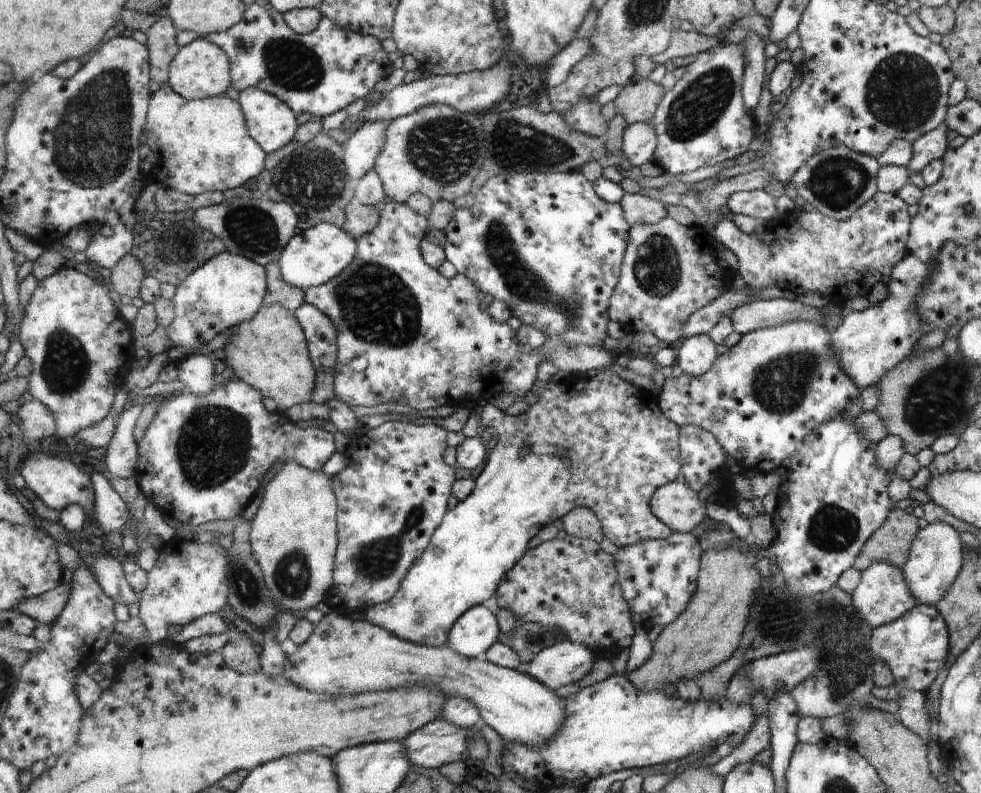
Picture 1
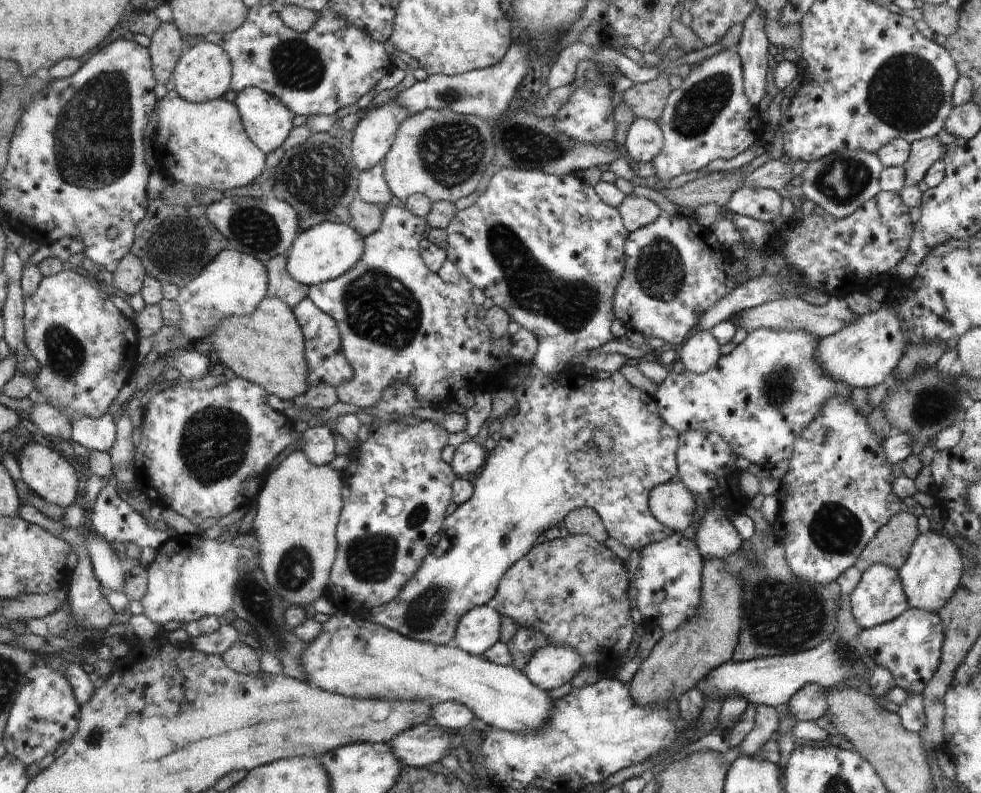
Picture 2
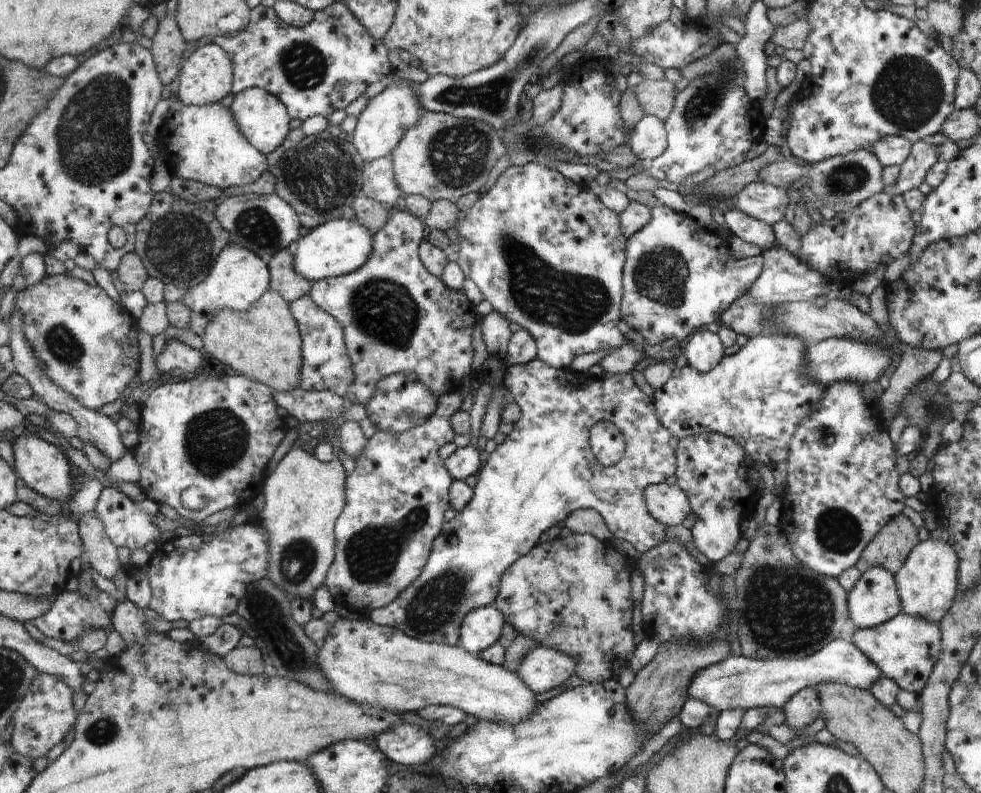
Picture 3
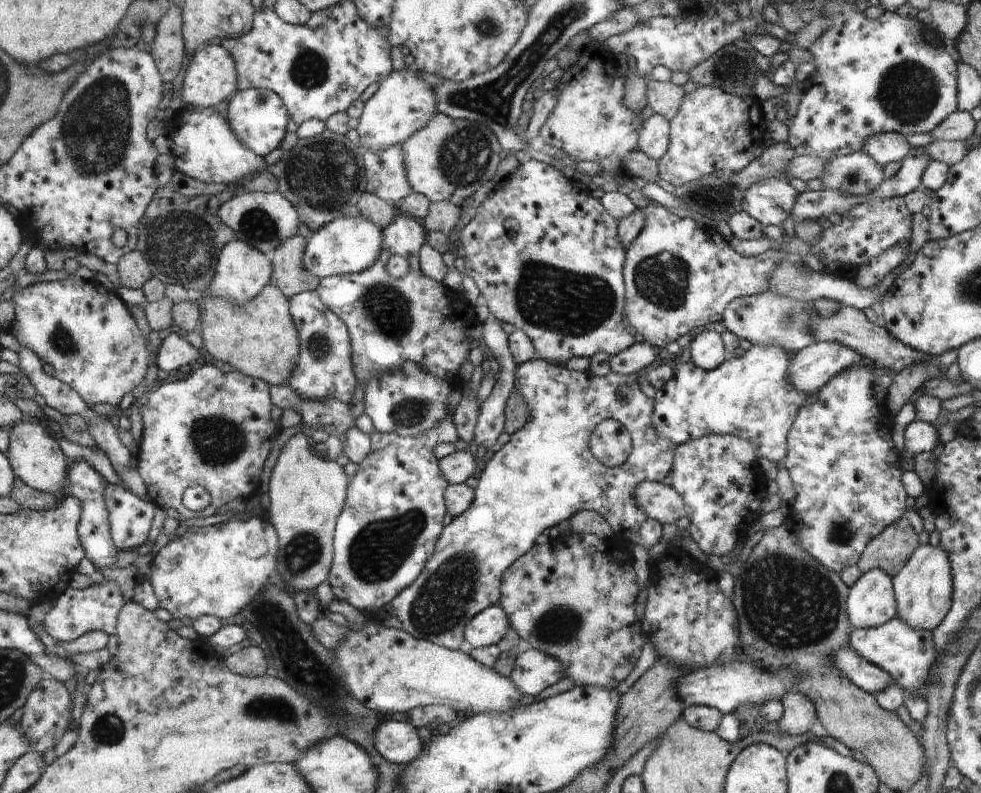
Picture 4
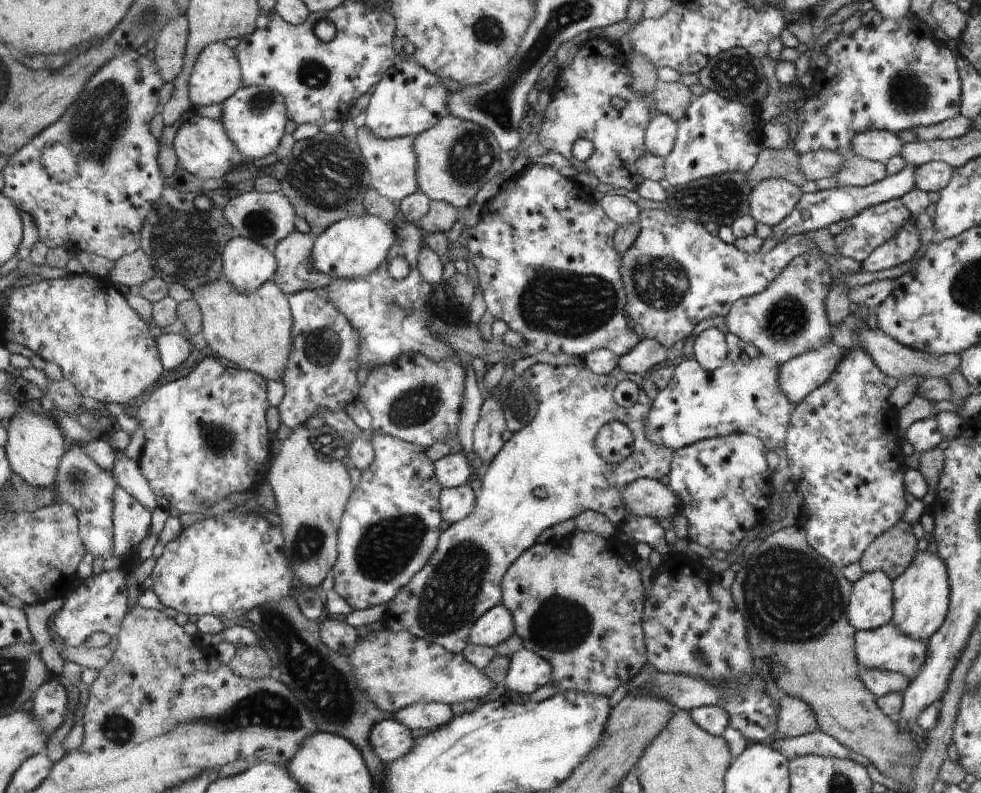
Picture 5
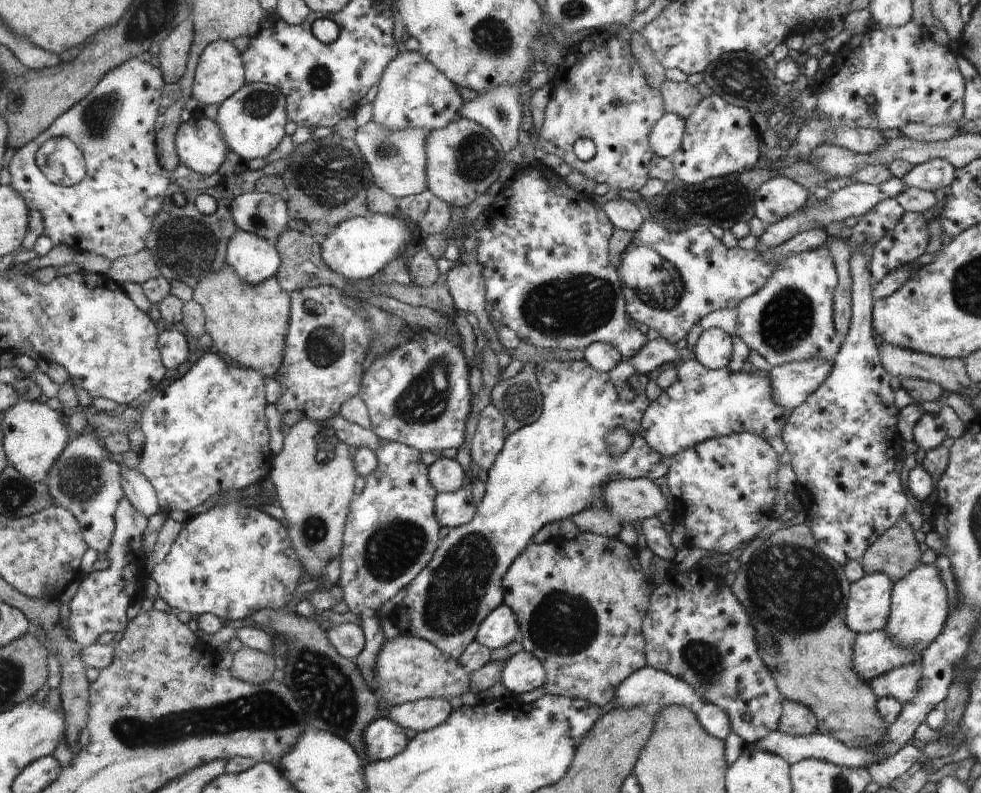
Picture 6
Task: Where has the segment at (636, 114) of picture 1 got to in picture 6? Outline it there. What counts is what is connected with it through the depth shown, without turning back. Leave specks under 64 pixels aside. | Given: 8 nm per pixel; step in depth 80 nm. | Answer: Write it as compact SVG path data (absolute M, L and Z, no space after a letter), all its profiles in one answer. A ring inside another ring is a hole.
M666 79L658 86L665 103L666 113L676 113L687 119L701 101L701 94L694 85L687 81L675 83Z

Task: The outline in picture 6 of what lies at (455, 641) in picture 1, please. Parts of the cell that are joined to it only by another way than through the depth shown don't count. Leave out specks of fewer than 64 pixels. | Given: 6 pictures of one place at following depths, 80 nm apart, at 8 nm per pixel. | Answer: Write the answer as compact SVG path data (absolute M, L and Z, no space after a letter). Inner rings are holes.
M508 605L498 606L482 621L476 640L490 650L520 641L520 623L517 621L516 612Z

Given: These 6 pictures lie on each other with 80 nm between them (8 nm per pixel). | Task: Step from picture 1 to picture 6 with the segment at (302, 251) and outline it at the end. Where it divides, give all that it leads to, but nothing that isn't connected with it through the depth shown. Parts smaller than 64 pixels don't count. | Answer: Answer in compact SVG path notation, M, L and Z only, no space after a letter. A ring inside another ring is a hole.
M371 213L370 216L354 217L341 222L328 236L319 239L321 257L334 271L350 281L374 278L394 259L404 253L408 243L417 242L414 227L409 226L398 214Z

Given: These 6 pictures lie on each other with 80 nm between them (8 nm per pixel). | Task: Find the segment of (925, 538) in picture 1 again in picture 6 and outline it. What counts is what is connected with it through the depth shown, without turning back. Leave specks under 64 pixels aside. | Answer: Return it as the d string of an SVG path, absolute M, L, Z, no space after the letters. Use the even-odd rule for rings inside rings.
M923 564L917 566L908 576L893 583L892 613L884 629L902 647L909 647L911 651L922 656L942 633L949 613L948 590L940 578L940 572L934 564Z

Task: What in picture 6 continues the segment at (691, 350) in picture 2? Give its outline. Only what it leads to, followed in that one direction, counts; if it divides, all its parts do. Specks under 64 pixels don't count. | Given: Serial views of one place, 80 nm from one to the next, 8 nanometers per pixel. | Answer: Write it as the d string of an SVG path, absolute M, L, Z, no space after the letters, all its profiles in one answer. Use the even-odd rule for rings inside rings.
M718 327L703 330L694 345L694 356L709 369L728 367L732 351L732 337Z

